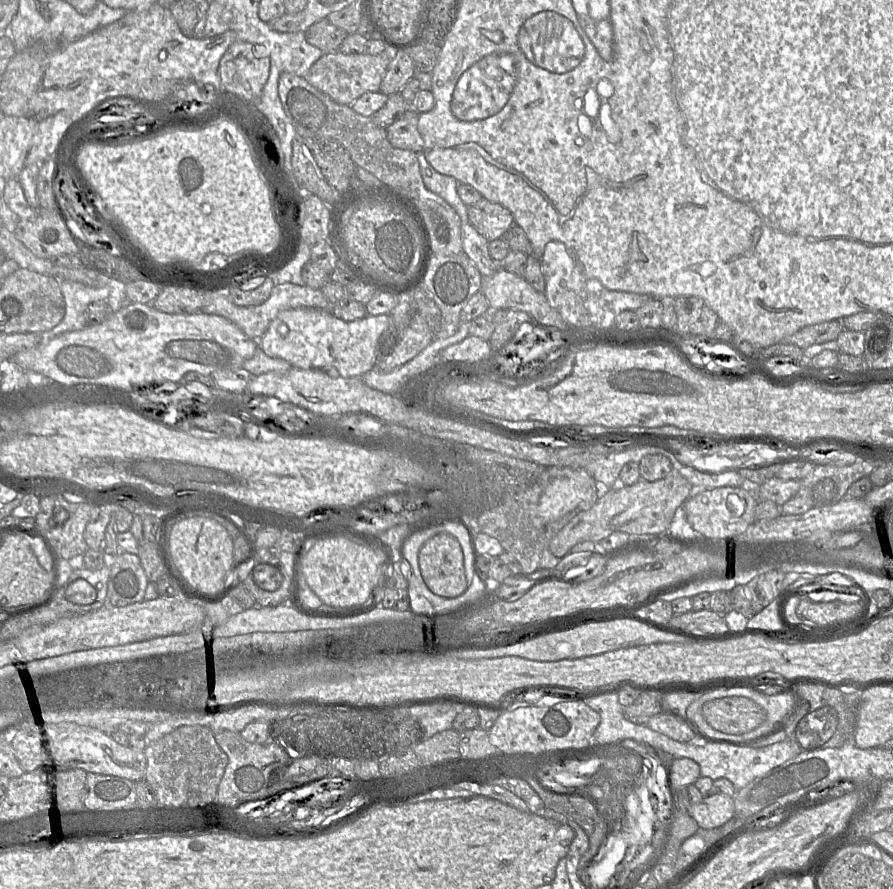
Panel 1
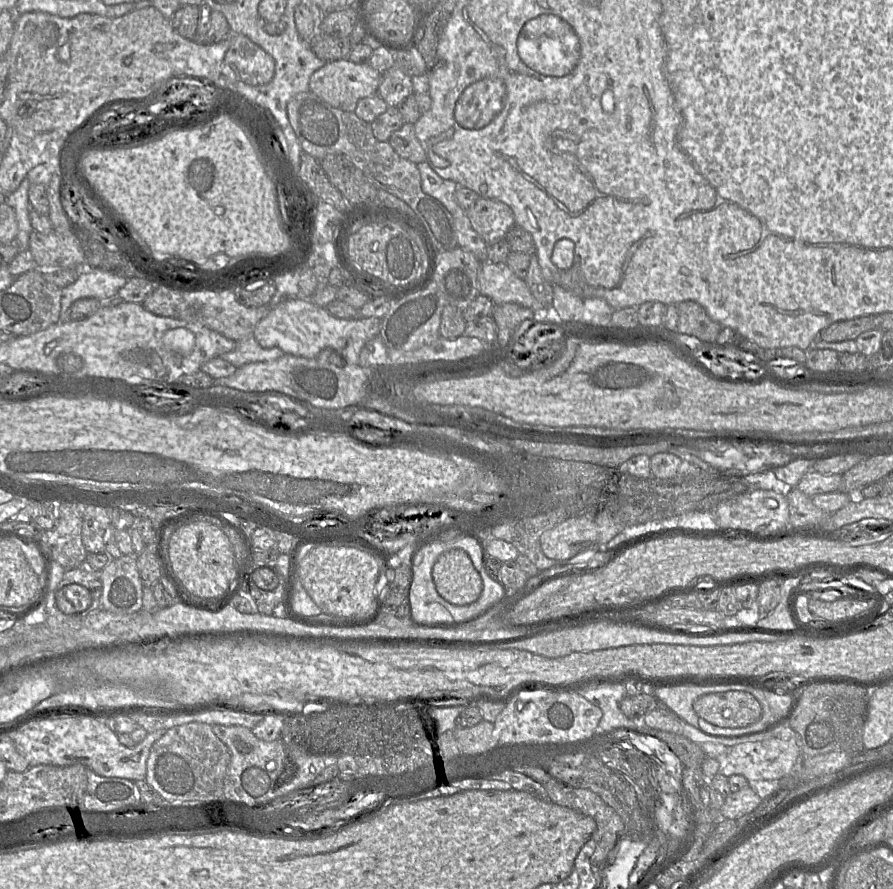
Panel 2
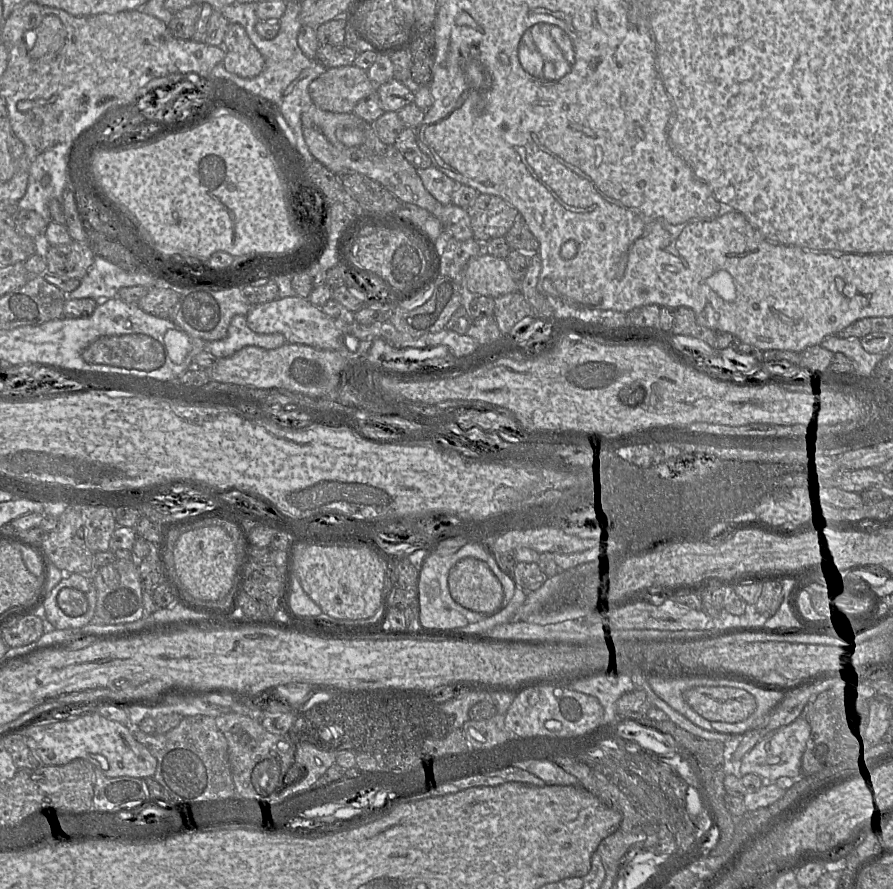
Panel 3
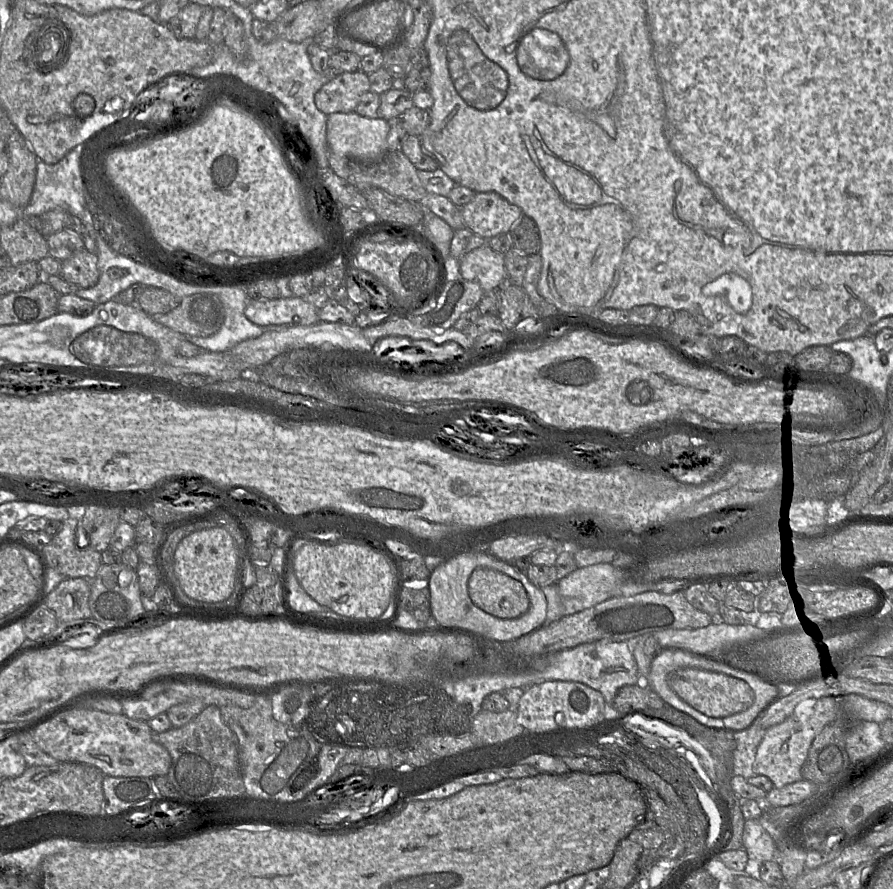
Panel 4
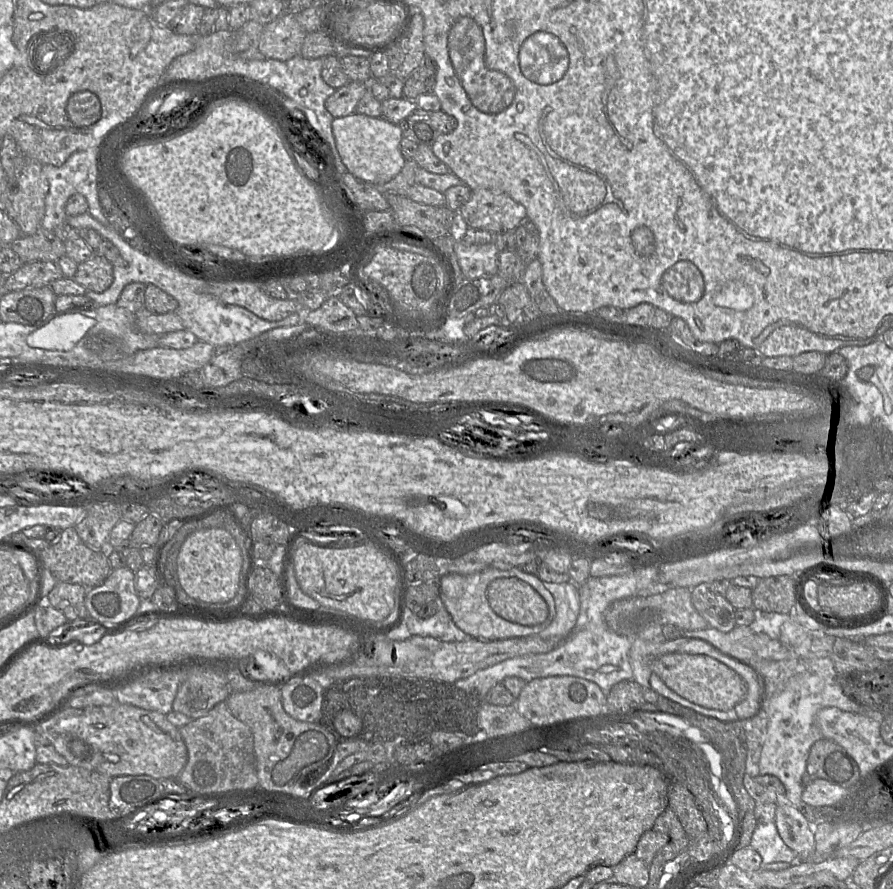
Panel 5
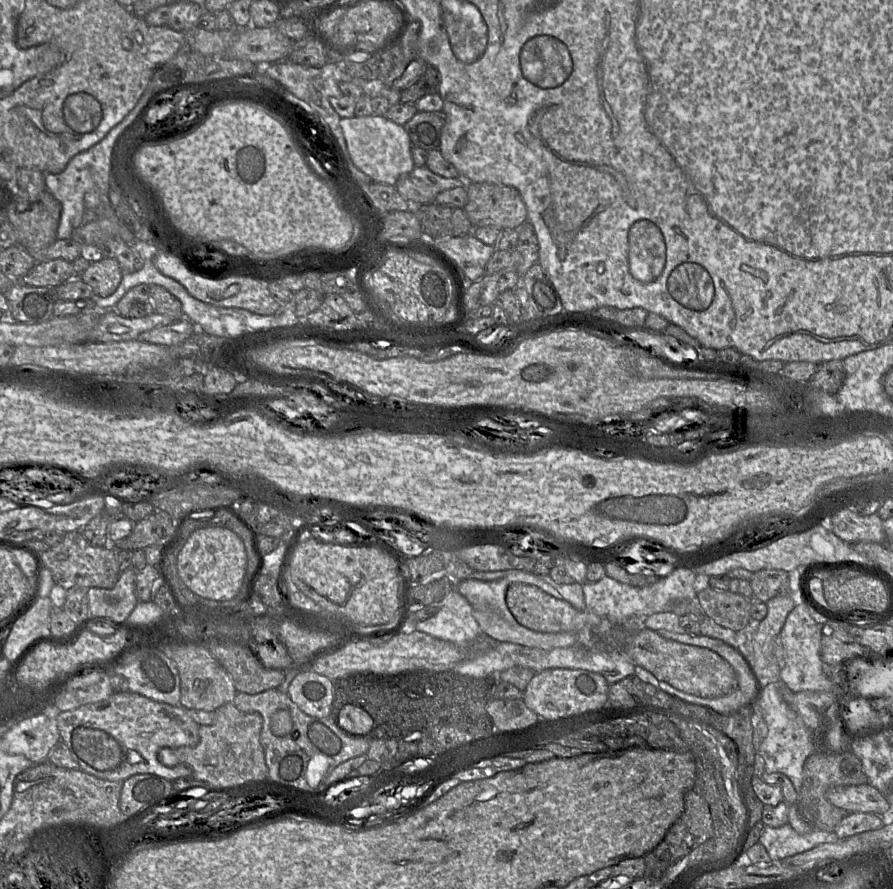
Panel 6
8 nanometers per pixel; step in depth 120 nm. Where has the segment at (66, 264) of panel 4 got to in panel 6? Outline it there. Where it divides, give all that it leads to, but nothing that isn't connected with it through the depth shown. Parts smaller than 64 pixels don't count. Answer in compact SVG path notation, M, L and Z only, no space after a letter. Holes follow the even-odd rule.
M104 257L100 261L90 263L79 277L95 295L107 297L119 286L123 278L123 270L115 258Z

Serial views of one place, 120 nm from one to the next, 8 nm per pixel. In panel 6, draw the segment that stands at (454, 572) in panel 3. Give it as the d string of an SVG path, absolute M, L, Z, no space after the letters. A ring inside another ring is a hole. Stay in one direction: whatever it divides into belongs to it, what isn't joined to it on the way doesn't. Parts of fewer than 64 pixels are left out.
M511 584L506 591L505 600L516 622L534 631L548 633L579 631L587 623L587 609L579 611L569 602L557 599L534 585Z

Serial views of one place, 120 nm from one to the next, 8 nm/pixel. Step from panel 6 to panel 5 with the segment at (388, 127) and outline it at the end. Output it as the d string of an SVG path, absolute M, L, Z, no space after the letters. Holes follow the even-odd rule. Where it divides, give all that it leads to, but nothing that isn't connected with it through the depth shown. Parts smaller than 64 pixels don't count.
M355 112L334 118L332 132L341 161L349 173L368 184L381 186L389 182L399 174L406 162L400 151L403 134L399 125L382 117L373 118Z

